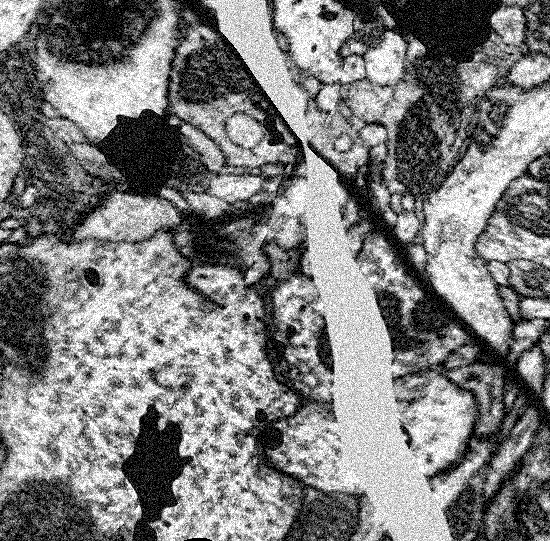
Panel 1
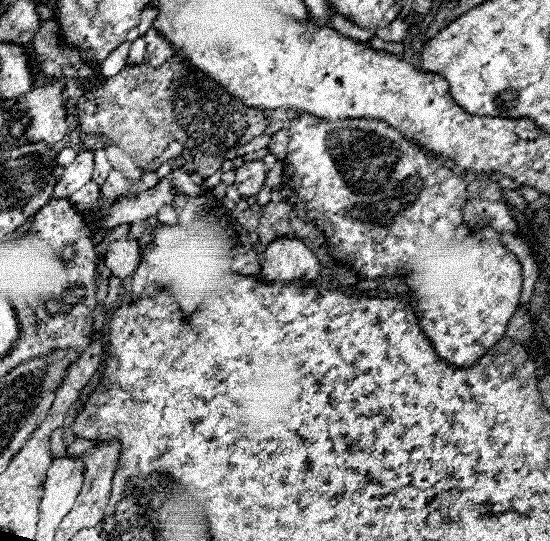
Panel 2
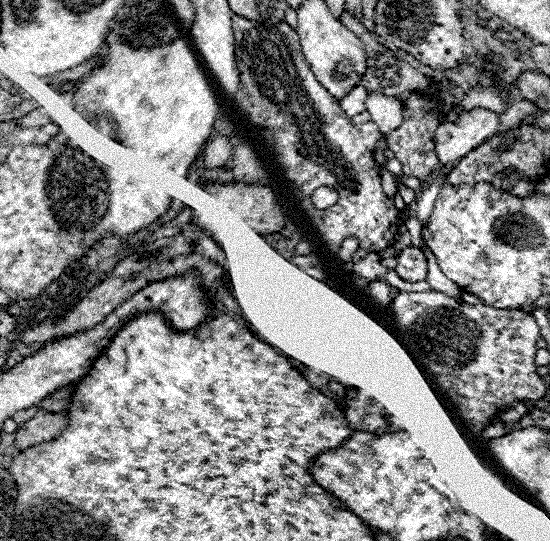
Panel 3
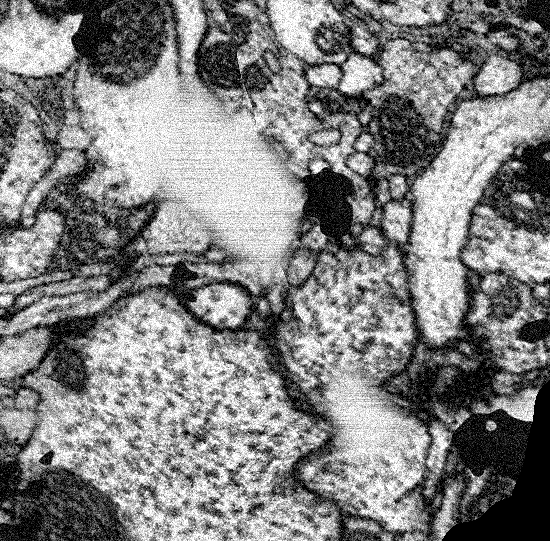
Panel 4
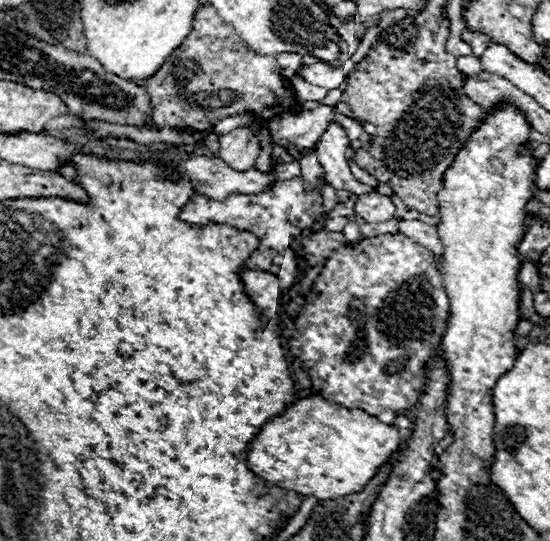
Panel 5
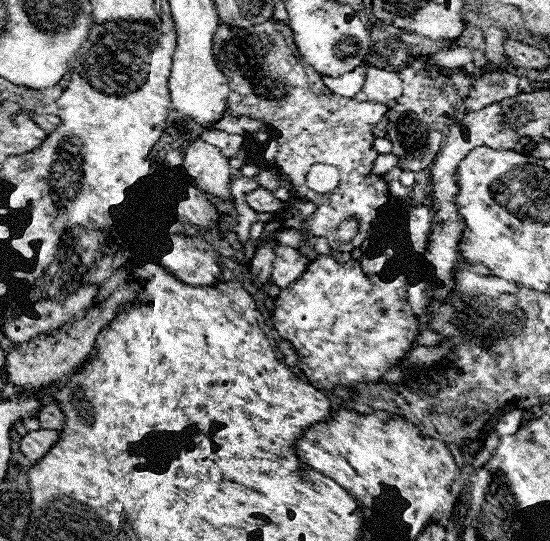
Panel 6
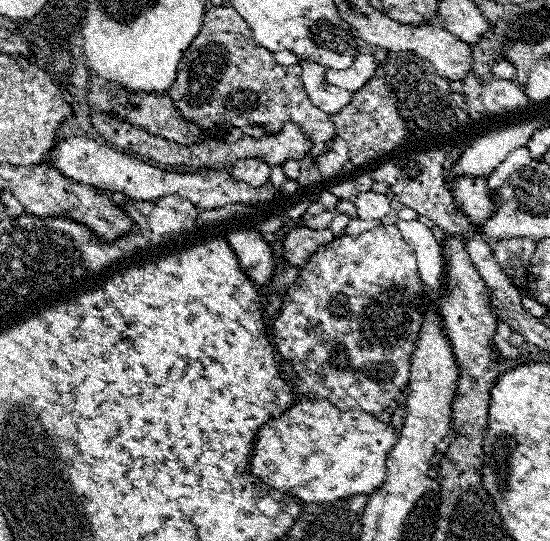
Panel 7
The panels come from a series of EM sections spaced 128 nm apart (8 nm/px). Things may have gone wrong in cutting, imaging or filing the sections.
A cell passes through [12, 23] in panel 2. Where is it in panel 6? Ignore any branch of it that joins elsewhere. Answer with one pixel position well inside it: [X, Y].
[525, 57]

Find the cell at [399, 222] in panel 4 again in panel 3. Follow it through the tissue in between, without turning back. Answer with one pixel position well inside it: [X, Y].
[411, 265]

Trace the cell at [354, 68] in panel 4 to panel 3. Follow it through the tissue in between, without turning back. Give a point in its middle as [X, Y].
[387, 112]

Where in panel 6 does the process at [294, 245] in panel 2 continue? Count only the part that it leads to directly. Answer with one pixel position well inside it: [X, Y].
[194, 261]

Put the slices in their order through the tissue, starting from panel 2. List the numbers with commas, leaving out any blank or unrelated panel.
2, 5, 7, 1, 4, 6, 3

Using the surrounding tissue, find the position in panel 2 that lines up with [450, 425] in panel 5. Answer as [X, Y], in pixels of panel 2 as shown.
[486, 157]

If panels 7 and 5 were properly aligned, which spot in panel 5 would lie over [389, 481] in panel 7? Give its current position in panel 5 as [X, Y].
[398, 474]

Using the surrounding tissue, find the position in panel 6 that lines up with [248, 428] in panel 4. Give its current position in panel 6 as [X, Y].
[239, 389]

